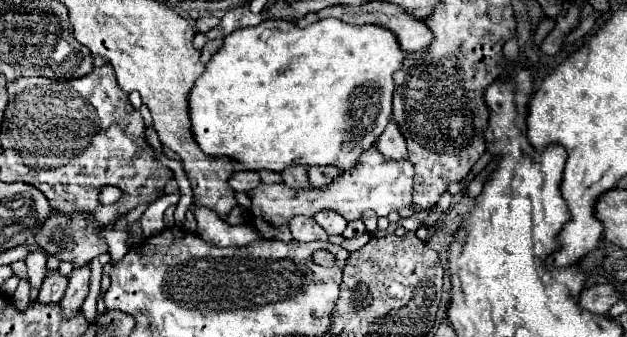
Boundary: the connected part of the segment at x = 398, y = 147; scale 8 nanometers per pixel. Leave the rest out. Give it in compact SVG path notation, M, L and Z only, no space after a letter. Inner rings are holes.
M394 121L388 123L388 127L384 129L384 133L380 135L376 147L382 153L382 157L386 161L394 161L394 159L408 159L408 149L406 149L406 141L402 137L402 133L398 133L398 125Z

